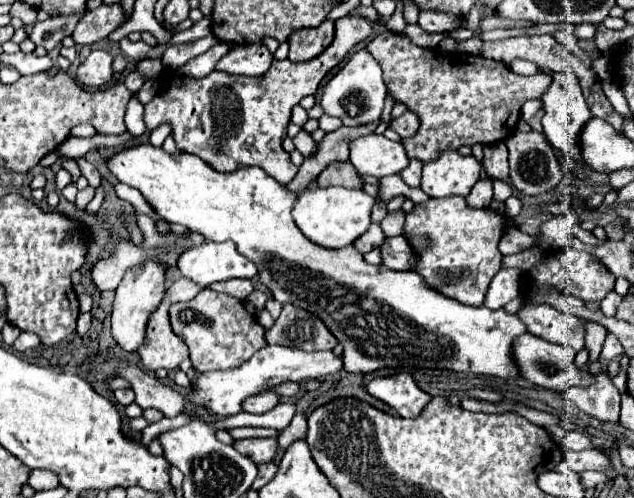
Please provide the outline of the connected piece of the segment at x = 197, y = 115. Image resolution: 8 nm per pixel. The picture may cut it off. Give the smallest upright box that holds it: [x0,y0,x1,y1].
[144,17,372,183]

